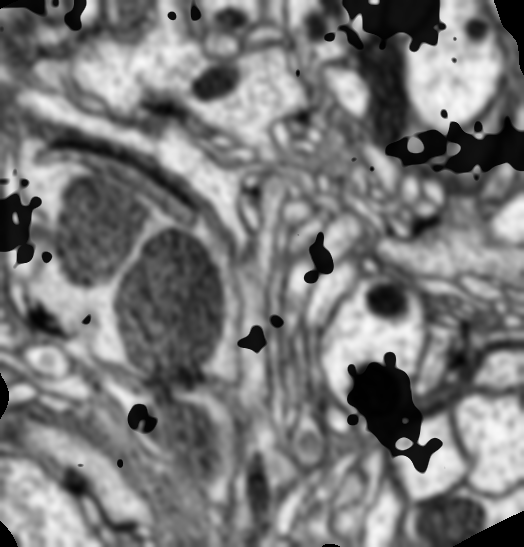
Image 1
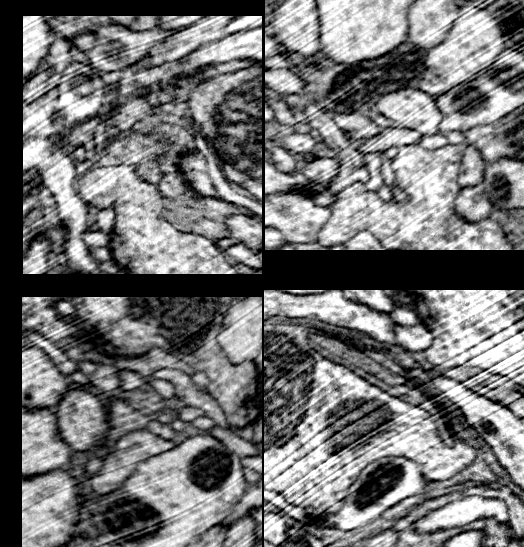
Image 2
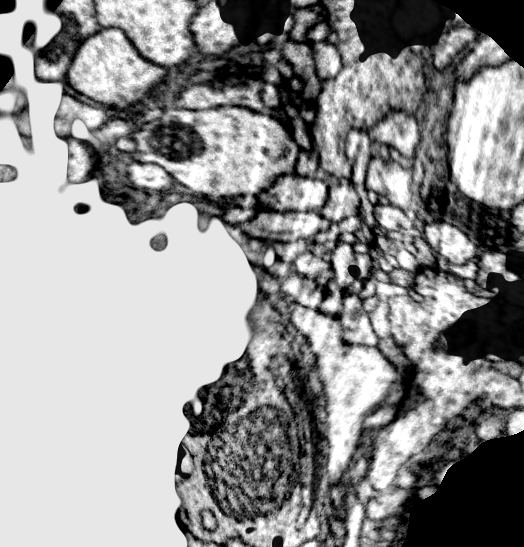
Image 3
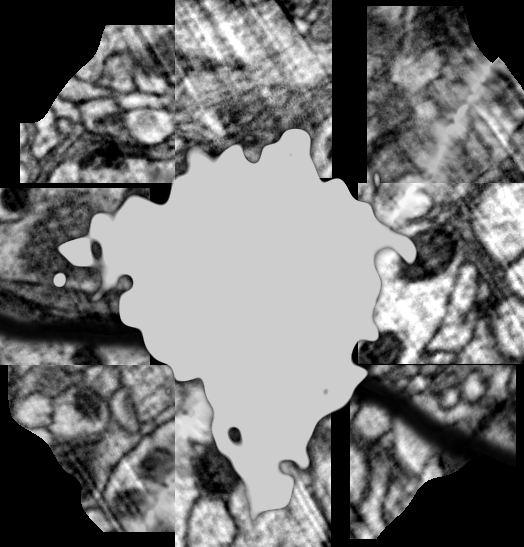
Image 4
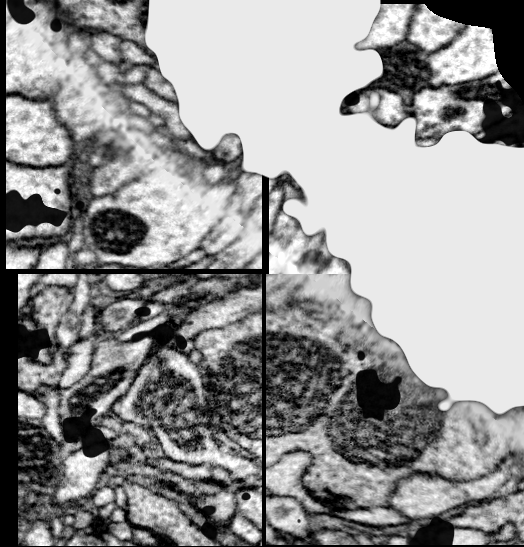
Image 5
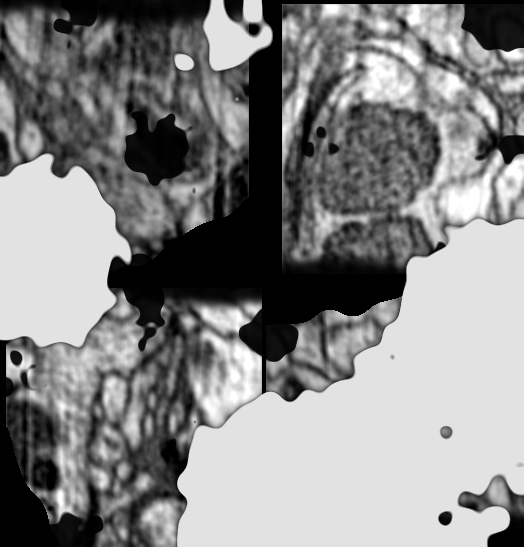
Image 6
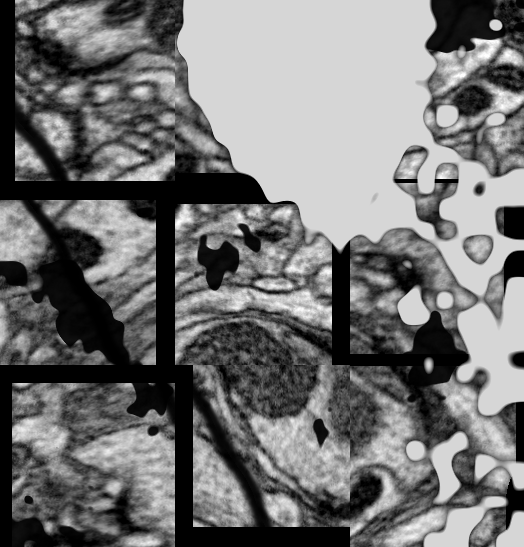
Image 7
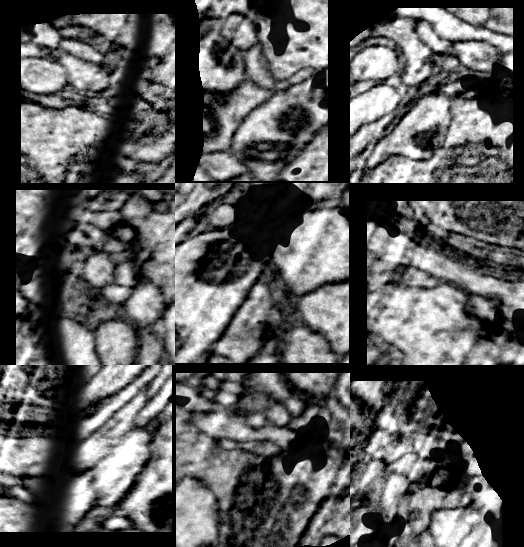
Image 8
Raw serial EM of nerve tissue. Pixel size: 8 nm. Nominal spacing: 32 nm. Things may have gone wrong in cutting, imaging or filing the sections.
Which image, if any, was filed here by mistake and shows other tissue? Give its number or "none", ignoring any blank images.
none

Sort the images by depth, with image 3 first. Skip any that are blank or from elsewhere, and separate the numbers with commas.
3, 6, 5, 1, 8, 4, 7, 2

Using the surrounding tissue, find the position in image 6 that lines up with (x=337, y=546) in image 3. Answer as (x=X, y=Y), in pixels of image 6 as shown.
(x=336, y=25)

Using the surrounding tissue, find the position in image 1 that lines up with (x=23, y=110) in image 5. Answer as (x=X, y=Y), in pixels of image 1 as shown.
(x=520, y=417)

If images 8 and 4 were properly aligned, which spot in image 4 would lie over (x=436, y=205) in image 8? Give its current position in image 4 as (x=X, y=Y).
(x=3, y=259)

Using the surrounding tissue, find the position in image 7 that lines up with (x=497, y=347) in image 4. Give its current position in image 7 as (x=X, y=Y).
(x=79, y=126)

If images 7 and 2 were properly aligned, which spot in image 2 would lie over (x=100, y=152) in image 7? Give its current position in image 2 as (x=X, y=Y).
(x=127, y=437)

